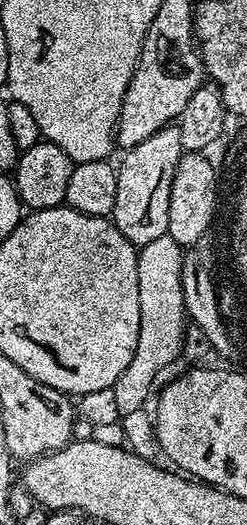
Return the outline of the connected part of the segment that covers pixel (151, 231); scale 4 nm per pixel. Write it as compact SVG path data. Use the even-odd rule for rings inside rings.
M176 124L160 129L151 135L151 139L143 139L124 154L121 165L116 166L119 188L115 191L115 207L111 214L114 227L118 229L135 247L150 245L169 232L167 207L171 207L171 179L175 179L175 167L179 167L179 159L183 150L180 145L180 131Z

